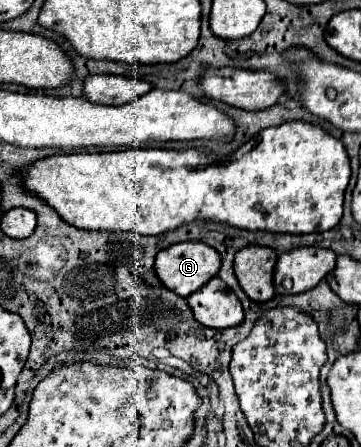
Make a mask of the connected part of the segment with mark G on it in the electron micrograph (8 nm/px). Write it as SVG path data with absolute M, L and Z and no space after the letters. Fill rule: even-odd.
M181 242L161 250L155 258L155 272L159 280L179 296L191 296L195 290L199 290L211 278L215 278L219 274L219 268L221 268L219 252L203 242Z

